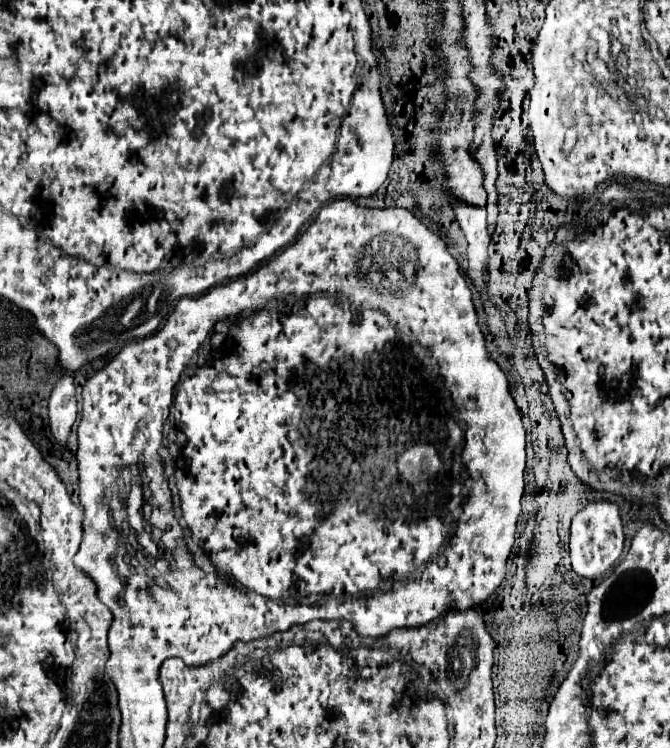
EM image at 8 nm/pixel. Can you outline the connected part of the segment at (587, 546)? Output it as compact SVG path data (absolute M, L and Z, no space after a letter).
M606 500L592 502L574 516L570 530L570 560L572 560L572 570L578 576L582 578L602 576L620 558L622 546L624 546L622 520L620 520L620 510L614 502Z

